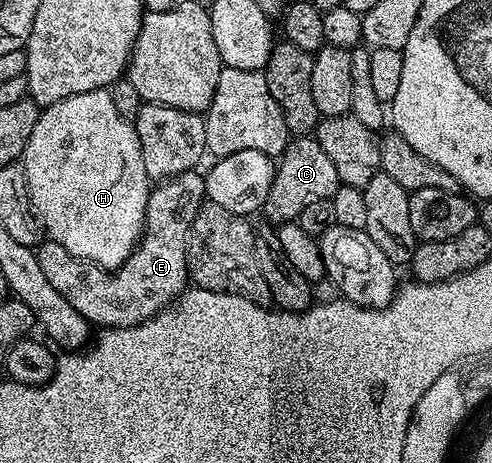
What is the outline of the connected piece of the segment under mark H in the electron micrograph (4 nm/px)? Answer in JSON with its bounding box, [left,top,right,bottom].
[20,88,152,269]

